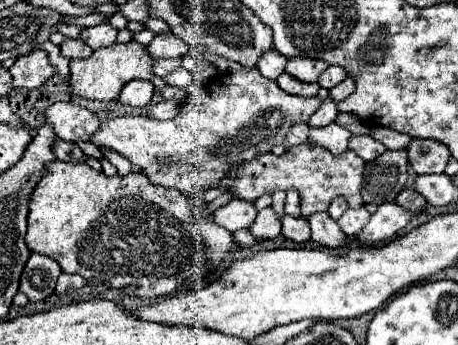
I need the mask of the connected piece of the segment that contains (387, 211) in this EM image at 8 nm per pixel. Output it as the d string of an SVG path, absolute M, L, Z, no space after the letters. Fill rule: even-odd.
M383 203L379 205L379 209L371 215L369 225L357 235L357 239L363 245L373 245L373 243L381 243L387 241L391 237L395 237L403 227L407 227L411 221L419 219L419 215L427 215L427 209L421 213L411 213L409 209L397 205L397 203Z

